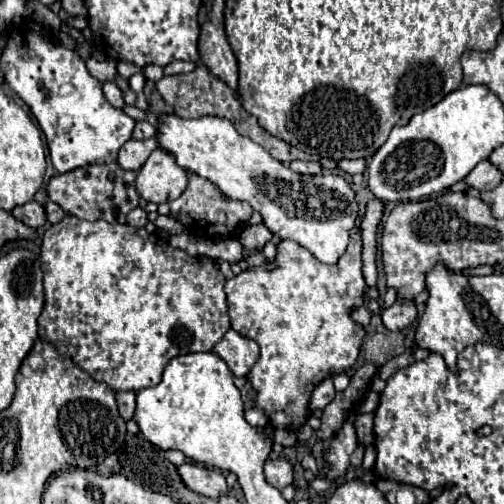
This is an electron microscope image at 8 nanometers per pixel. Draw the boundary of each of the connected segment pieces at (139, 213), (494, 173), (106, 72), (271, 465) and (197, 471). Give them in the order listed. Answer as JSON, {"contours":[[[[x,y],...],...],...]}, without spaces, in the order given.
{"contours":[[[[136,207],[128,213],[128,225],[132,227],[144,227],[148,223],[148,217],[146,217],[146,211],[142,207]]],[[[482,161],[478,163],[468,175],[466,175],[466,183],[478,191],[490,191],[500,183],[502,175],[500,171],[490,163],[490,161]]],[[[90,57],[86,61],[86,67],[90,71],[92,77],[96,77],[98,81],[112,81],[116,75],[116,61],[96,61],[94,57]]],[[[270,459],[264,465],[264,477],[272,487],[282,491],[292,483],[292,465],[286,459]]],[[[184,463],[178,467],[178,475],[182,483],[194,493],[200,493],[206,497],[218,497],[226,491],[224,475],[218,469],[208,469],[198,463]]]]}

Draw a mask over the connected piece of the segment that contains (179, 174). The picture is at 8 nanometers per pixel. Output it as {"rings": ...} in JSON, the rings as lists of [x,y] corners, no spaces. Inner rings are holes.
{"rings":[[[154,149],[136,173],[136,191],[142,199],[164,203],[176,199],[188,185],[188,173],[176,165],[172,155]]]}

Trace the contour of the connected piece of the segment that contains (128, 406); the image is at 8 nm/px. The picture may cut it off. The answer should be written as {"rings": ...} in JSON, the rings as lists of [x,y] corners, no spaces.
{"rings":[[[118,391],[118,393],[116,393],[116,401],[118,401],[120,417],[122,417],[124,421],[128,421],[128,419],[134,415],[136,393],[134,393],[134,391]]]}

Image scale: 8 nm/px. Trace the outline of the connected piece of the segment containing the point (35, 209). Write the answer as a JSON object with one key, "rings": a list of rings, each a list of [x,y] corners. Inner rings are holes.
{"rings":[[[28,201],[24,205],[14,207],[14,211],[10,211],[18,221],[22,221],[28,227],[40,227],[46,223],[46,215],[44,215],[44,207],[38,201]]]}

